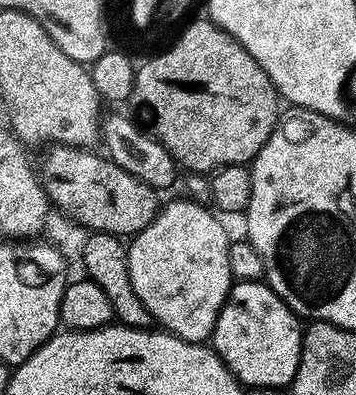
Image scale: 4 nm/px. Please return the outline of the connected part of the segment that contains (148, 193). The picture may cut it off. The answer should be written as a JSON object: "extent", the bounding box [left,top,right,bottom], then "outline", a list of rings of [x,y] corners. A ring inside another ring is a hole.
{"extent":[40,145,160,238],"outline":[[[54,145],[47,149],[42,168],[40,166],[40,178],[49,203],[93,233],[115,234],[126,238],[148,228],[148,224],[152,224],[160,209],[159,191],[136,180],[136,176],[128,176],[128,172],[122,170],[109,157],[103,155],[100,157],[94,152],[88,148],[73,146]]]}

